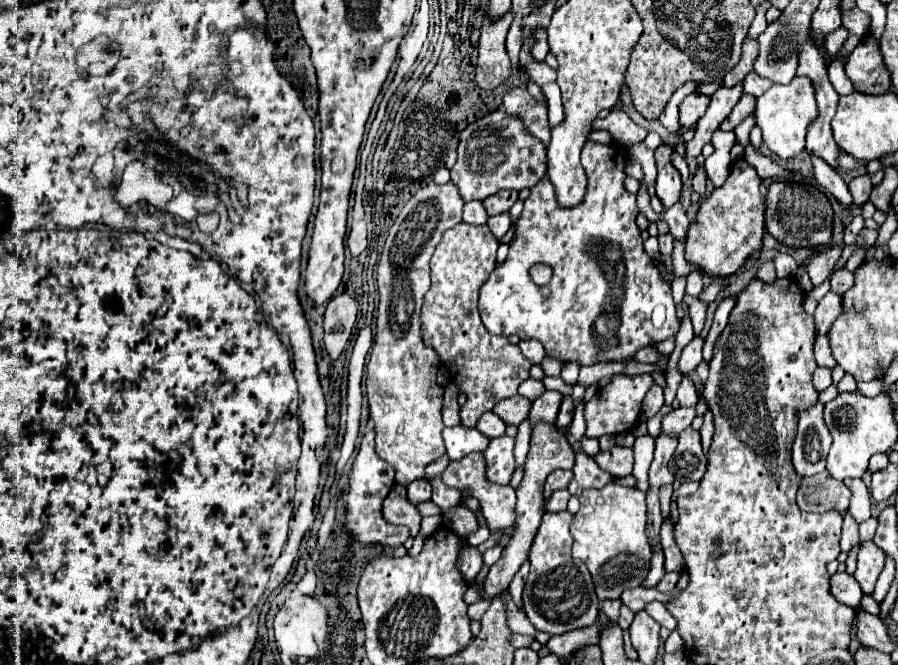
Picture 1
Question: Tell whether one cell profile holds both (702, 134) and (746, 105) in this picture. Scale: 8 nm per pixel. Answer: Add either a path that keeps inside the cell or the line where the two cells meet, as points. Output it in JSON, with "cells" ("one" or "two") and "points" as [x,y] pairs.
{"cells":"two","points":[[719,128],[744,94]]}

